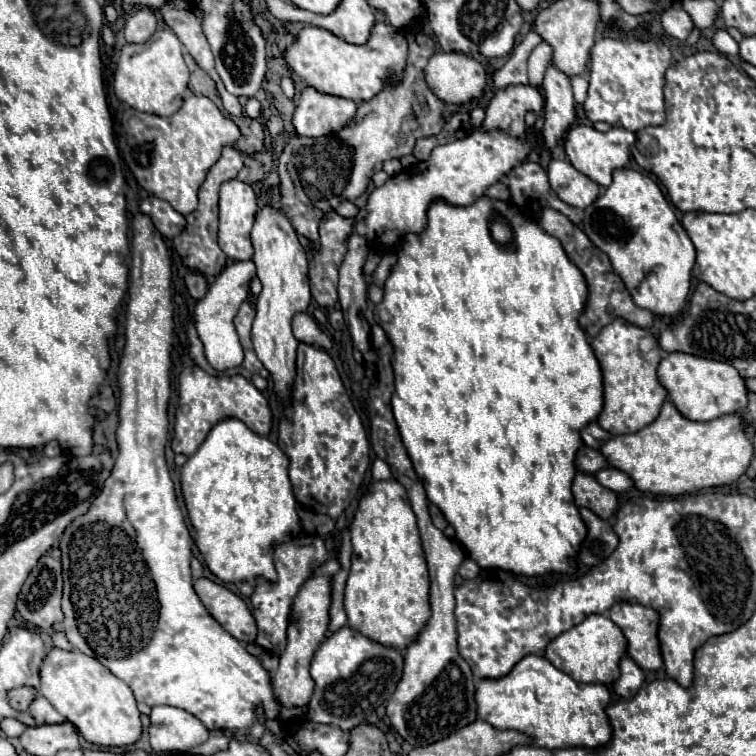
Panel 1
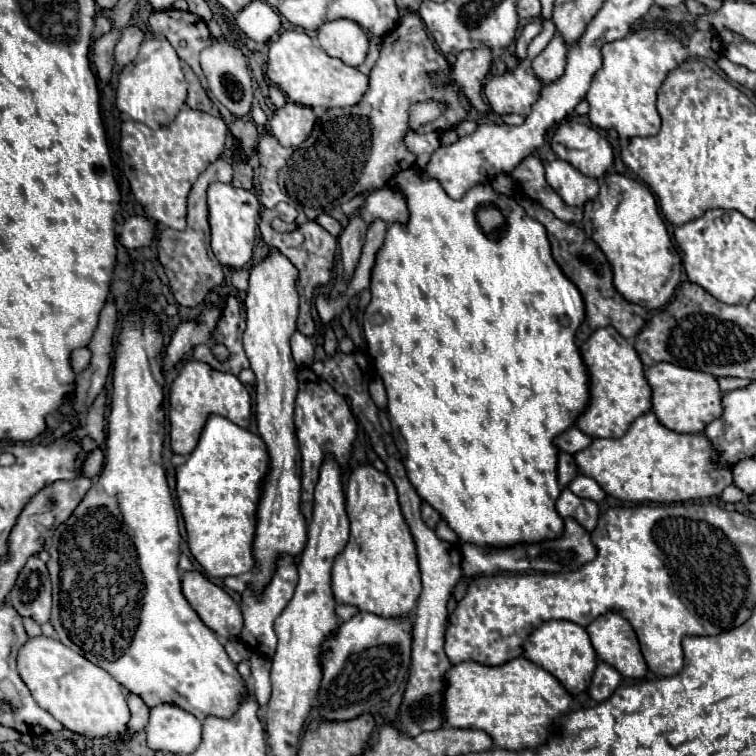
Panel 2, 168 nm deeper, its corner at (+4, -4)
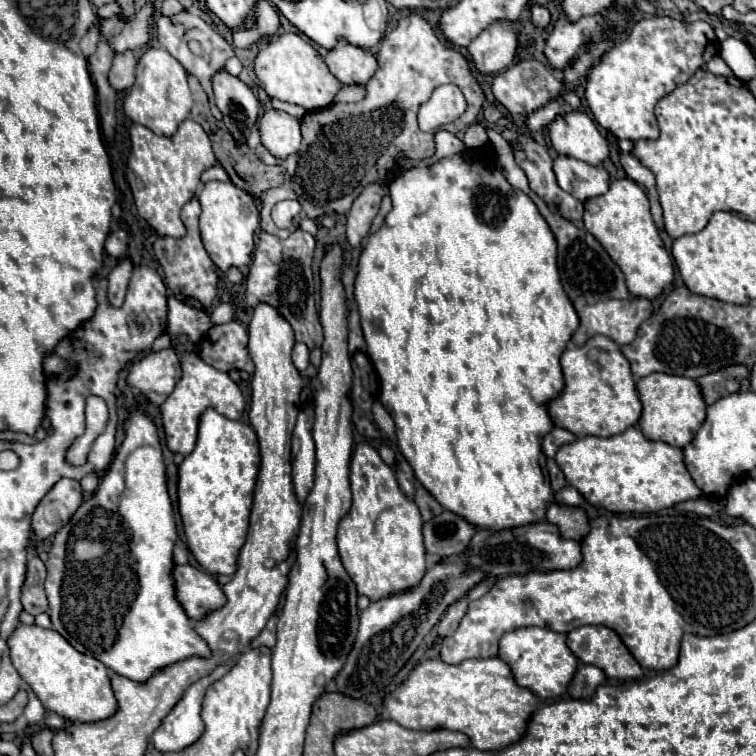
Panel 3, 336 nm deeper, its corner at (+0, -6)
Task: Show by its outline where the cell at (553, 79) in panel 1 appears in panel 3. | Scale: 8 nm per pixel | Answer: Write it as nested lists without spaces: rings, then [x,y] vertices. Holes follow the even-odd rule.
[[[601,15],[583,17],[577,23],[569,23],[559,17],[551,35],[545,41],[545,57],[553,69],[565,69],[567,63],[579,53],[579,49],[601,35]]]

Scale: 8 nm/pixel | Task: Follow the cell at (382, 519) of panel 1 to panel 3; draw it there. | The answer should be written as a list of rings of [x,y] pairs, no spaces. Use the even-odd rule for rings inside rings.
[[[359,443],[353,453],[351,491],[353,507],[339,523],[337,545],[341,563],[353,579],[357,593],[379,601],[417,587],[427,571],[421,513],[417,505],[401,493],[393,471],[367,443]]]

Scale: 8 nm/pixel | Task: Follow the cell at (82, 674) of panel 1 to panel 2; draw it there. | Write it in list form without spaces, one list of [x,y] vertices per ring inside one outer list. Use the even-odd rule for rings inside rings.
[[[45,635],[27,639],[17,655],[17,671],[37,705],[49,711],[69,731],[97,739],[121,733],[127,727],[129,709],[121,685],[105,669],[93,665],[61,641]]]

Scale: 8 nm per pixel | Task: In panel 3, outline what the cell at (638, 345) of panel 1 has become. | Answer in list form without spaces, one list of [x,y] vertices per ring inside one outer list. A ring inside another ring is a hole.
[[[595,335],[585,347],[569,347],[561,355],[561,367],[565,371],[565,389],[549,403],[549,415],[555,427],[565,427],[575,437],[613,437],[639,421],[643,405],[631,365],[615,341]]]

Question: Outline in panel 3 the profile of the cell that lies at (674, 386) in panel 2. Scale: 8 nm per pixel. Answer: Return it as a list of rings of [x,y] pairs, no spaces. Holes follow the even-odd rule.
[[[653,373],[647,375],[645,379],[637,379],[637,391],[643,403],[639,425],[645,437],[651,441],[665,441],[675,447],[685,447],[707,417],[707,403],[695,379],[681,377],[681,375]]]

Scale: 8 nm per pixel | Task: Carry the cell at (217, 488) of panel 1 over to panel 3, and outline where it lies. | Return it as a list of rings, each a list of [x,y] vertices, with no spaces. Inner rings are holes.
[[[215,409],[201,415],[197,445],[179,465],[179,513],[193,557],[213,575],[237,571],[239,551],[247,539],[259,463],[259,441],[249,425],[227,419]]]

